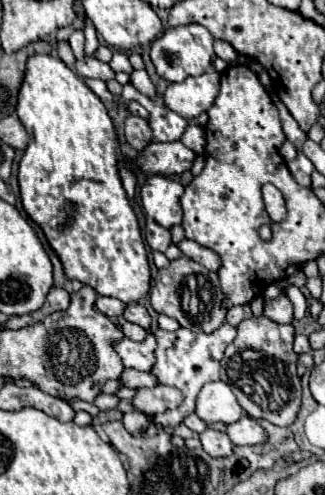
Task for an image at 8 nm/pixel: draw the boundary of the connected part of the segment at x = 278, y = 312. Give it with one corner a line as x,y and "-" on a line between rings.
282,296
282,300
270,300
270,304
264,306
264,316
270,318
276,324
290,324
292,322
292,302
288,296

